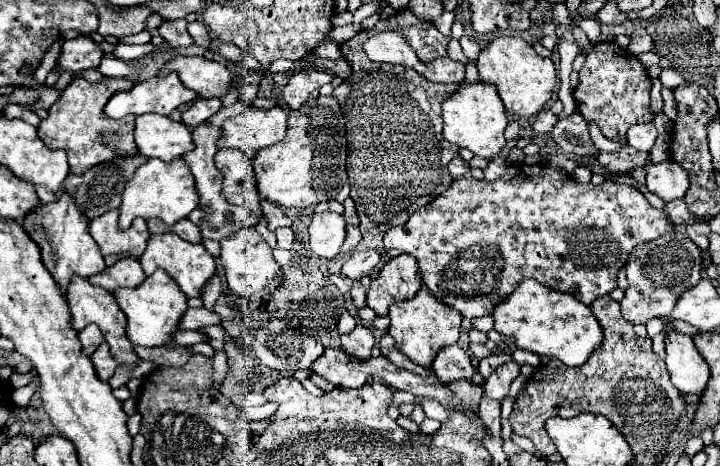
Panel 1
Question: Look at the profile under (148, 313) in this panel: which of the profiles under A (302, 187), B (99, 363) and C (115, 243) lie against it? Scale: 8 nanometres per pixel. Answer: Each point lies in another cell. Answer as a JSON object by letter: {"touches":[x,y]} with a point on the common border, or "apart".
{"A":"apart","B":"apart","C":"apart"}

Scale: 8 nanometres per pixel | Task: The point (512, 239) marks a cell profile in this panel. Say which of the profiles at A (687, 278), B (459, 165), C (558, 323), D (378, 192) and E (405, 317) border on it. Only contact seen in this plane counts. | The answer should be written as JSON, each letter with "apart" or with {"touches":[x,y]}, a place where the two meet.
{"A":{"touches":[646,242]},"B":{"touches":[461,177]},"C":{"touches":[541,285]},"D":{"touches":[407,219]},"E":{"touches":[443,301]}}

